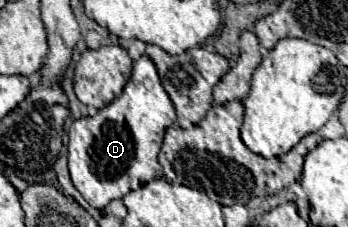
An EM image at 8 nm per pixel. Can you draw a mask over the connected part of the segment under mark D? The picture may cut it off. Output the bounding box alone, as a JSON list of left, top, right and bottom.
[68,55,174,209]

